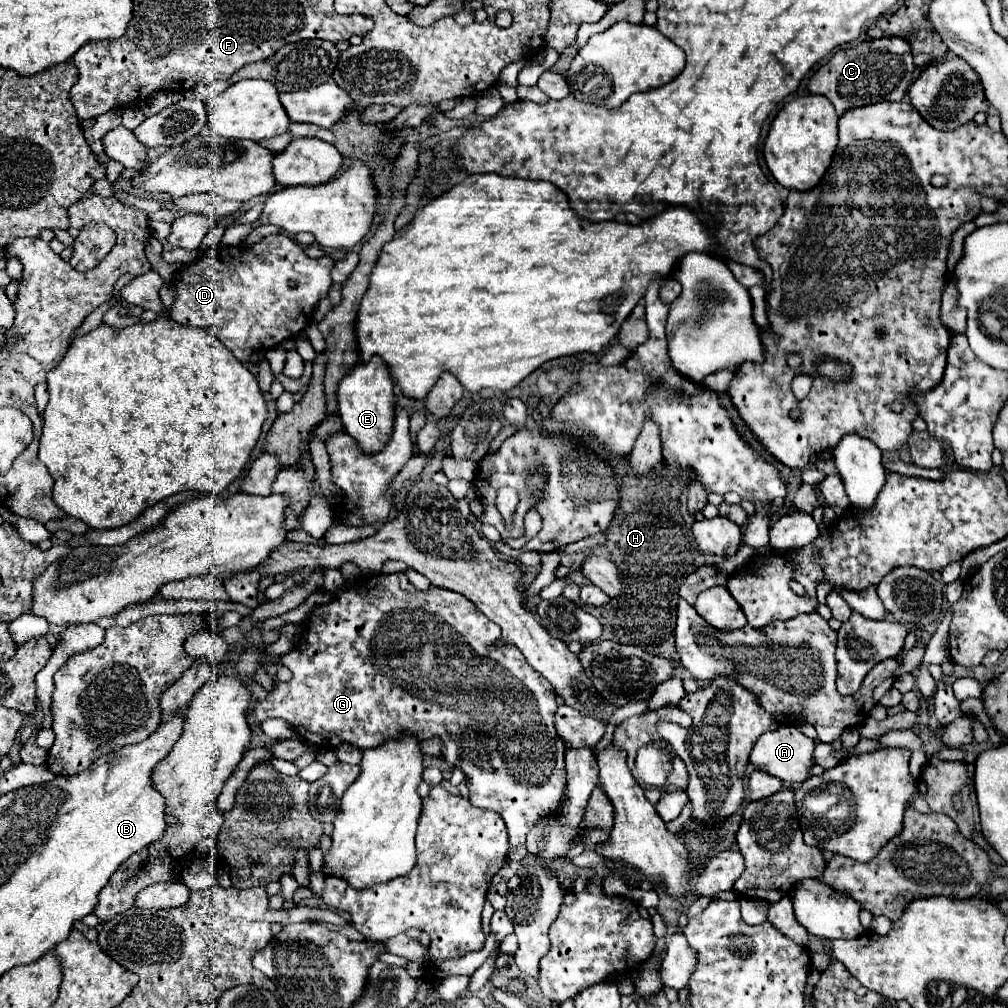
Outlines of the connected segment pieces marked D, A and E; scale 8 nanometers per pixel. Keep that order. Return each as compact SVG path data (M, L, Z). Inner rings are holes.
M282 232L266 236L250 248L216 246L210 250L200 250L198 258L178 268L178 272L170 282L170 286L176 292L170 314L172 320L184 326L218 330L220 342L224 342L224 346L228 346L228 350L232 350L234 356L248 366L246 358L252 352L266 352L280 346L286 340L294 340L312 322L318 302L328 296L328 290L332 286L332 278L330 278L332 268L334 268L334 260L330 256L322 256L316 260L308 258L302 246L294 242L292 236ZM290 280L298 282L298 286L290 288L288 286Z
M782 726L780 730L766 732L766 734L762 734L758 738L758 742L754 744L754 750L750 754L750 762L758 770L776 776L782 782L800 784L800 782L804 782L810 776L810 770L814 766L814 762L812 762L812 750L814 750L814 740L806 738L794 726Z
M378 356L366 364L356 364L338 386L338 414L344 422L344 432L358 442L358 448L364 454L376 454L388 444L394 430L394 406L394 382L386 364Z

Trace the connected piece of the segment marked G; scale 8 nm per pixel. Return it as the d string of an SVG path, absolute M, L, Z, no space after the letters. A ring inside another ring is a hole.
M404 572L396 574L376 574L368 576L368 580L360 580L352 588L344 590L340 596L336 596L332 602L314 606L306 620L306 634L298 646L294 646L288 654L280 656L282 666L286 666L292 672L290 682L274 682L274 688L268 692L266 700L256 702L252 708L252 714L258 722L264 722L266 718L282 718L286 720L294 732L300 736L300 740L314 744L318 750L336 750L340 744L352 744L360 750L376 748L384 744L386 740L398 738L398 734L410 734L414 738L440 738L444 740L444 754L442 758L452 764L454 768L464 770L464 776L468 778L468 798L472 806L494 810L502 816L508 828L510 846L520 846L526 842L526 834L532 830L532 826L544 818L554 814L562 802L564 802L564 790L566 790L566 774L564 774L564 744L554 728L554 714L556 714L556 692L552 690L552 684L548 684L532 666L528 666L526 658L516 646L502 644L496 650L488 652L488 646L494 646L500 638L500 626L496 626L490 618L486 618L468 598L460 596L458 592L430 586L428 590L418 590L412 586L412 582L406 578Z

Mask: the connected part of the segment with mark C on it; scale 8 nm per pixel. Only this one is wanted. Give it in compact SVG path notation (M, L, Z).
M896 36L866 40L854 48L836 52L832 60L810 78L808 90L810 94L826 96L834 104L838 116L842 116L846 110L856 106L870 106L884 100L900 102L912 82L912 74L914 64L908 42Z

